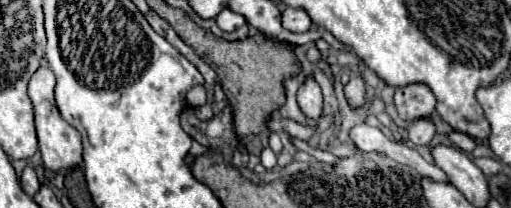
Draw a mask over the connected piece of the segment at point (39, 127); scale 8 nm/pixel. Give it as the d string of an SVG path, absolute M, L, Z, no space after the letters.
M40 67L28 83L28 95L34 105L36 133L38 133L38 141L40 141L40 153L42 153L44 167L52 173L58 173L58 171L72 171L82 165L82 143L80 143L80 133L62 119L62 115L56 107L54 87L56 87L54 73L48 67Z

